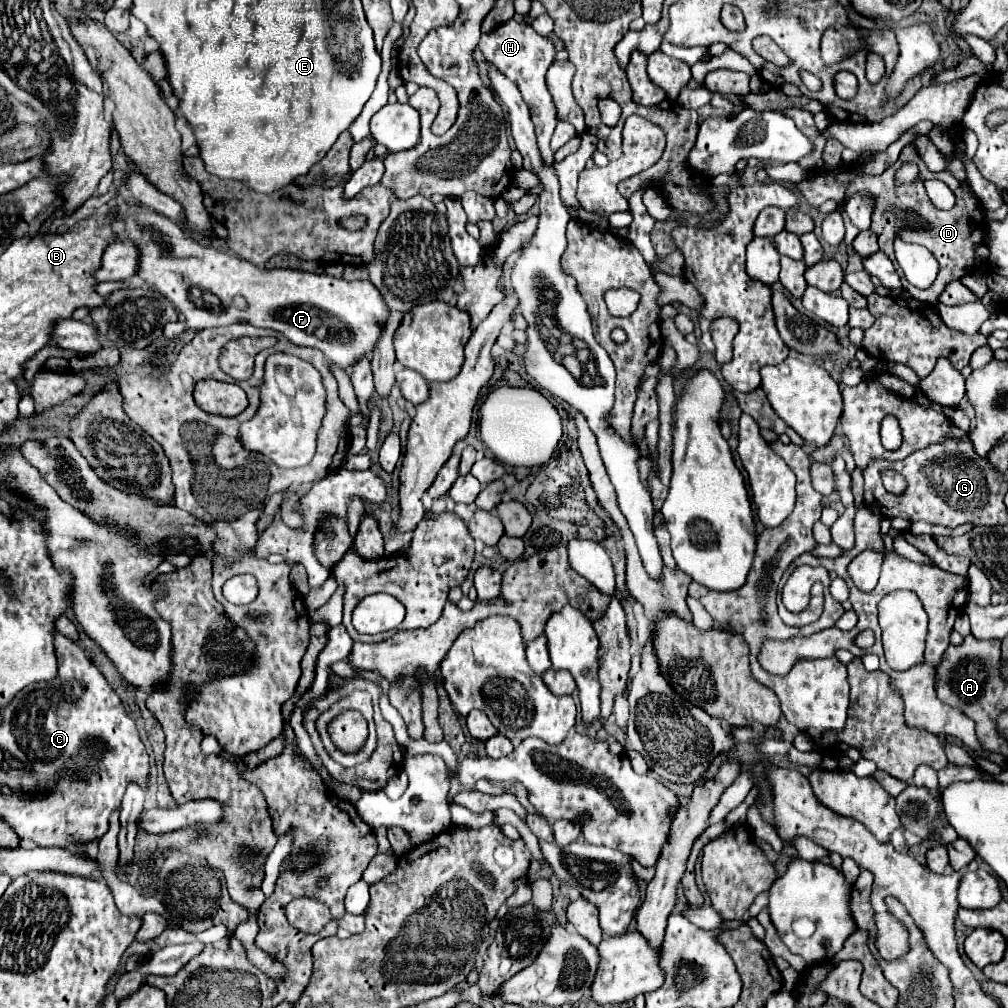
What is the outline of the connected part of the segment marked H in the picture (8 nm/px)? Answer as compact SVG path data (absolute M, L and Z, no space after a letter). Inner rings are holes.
M508 20L500 26L496 26L494 30L490 32L484 32L482 38L480 38L480 44L478 48L482 50L482 54L494 62L498 66L498 70L502 70L502 74L506 74L512 82L518 84L520 92L522 92L522 98L524 102L528 104L530 108L530 116L532 116L532 122L536 126L536 136L538 136L538 150L540 150L540 156L542 156L542 162L546 166L552 166L554 162L554 152L550 150L550 138L552 138L552 132L556 128L556 106L552 102L552 96L546 88L546 82L544 82L544 76L546 76L546 70L550 68L550 64L554 62L556 58L556 48L554 48L554 42L542 34L538 34L530 24L518 24L514 20Z

